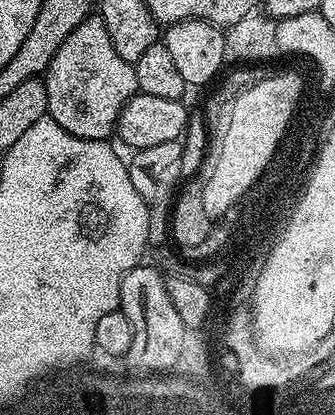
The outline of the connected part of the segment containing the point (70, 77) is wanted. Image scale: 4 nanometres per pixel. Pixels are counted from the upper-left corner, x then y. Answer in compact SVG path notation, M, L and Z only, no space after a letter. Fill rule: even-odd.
M89 17L58 45L58 53L50 61L43 76L48 94L48 115L66 133L83 139L109 138L116 130L116 122L120 111L137 94L135 66L122 57L118 57L118 49L114 49L114 41L110 41L110 33L106 33L106 25L99 17Z

